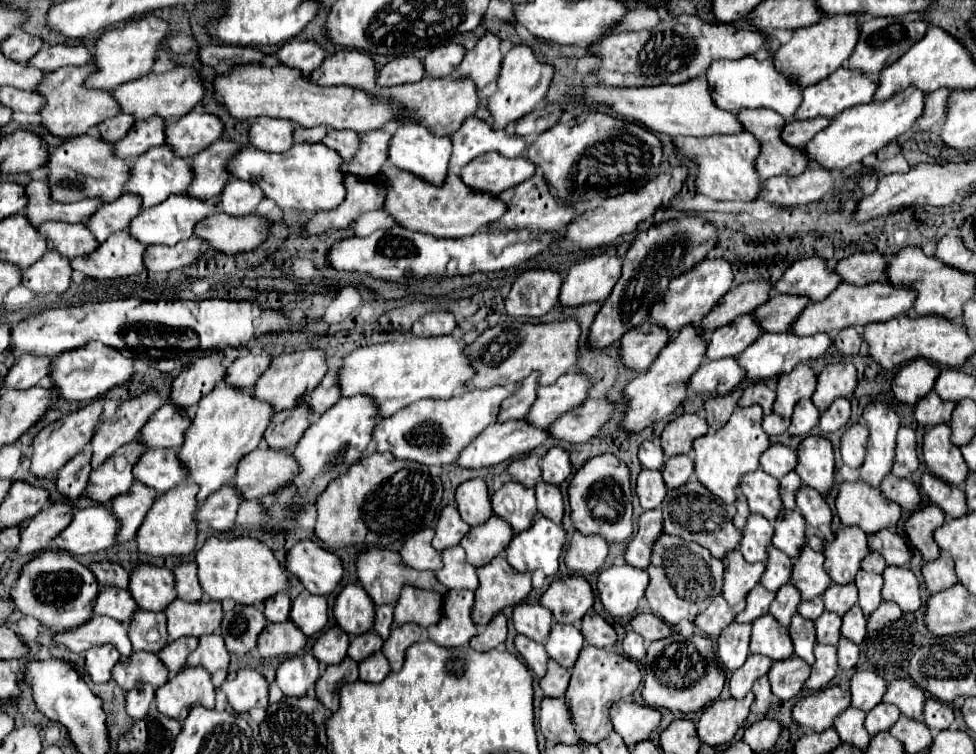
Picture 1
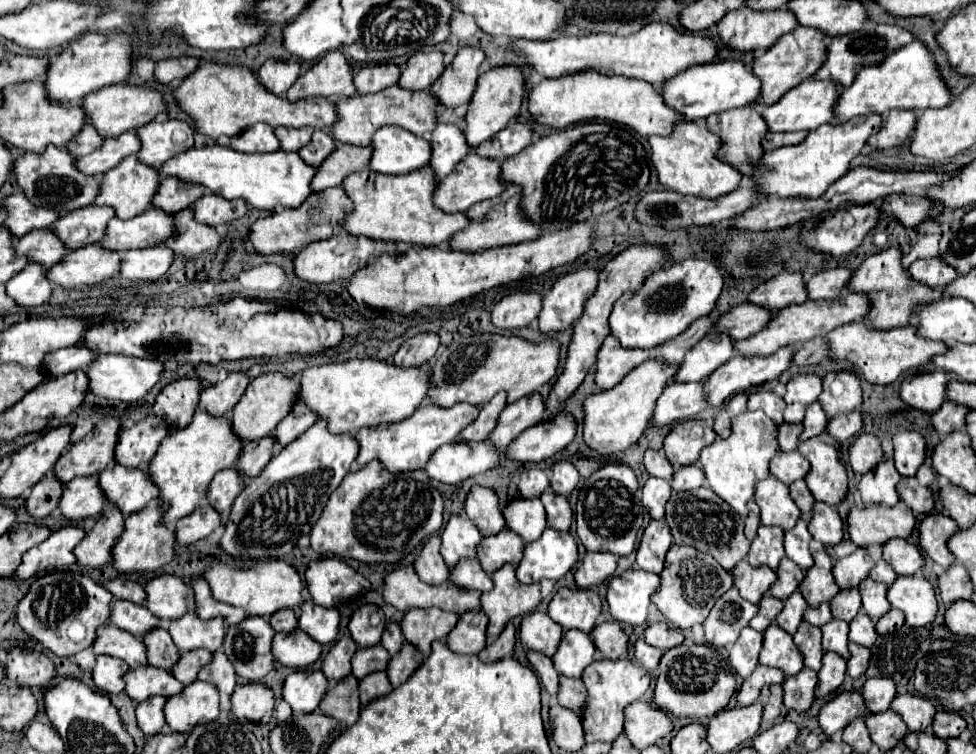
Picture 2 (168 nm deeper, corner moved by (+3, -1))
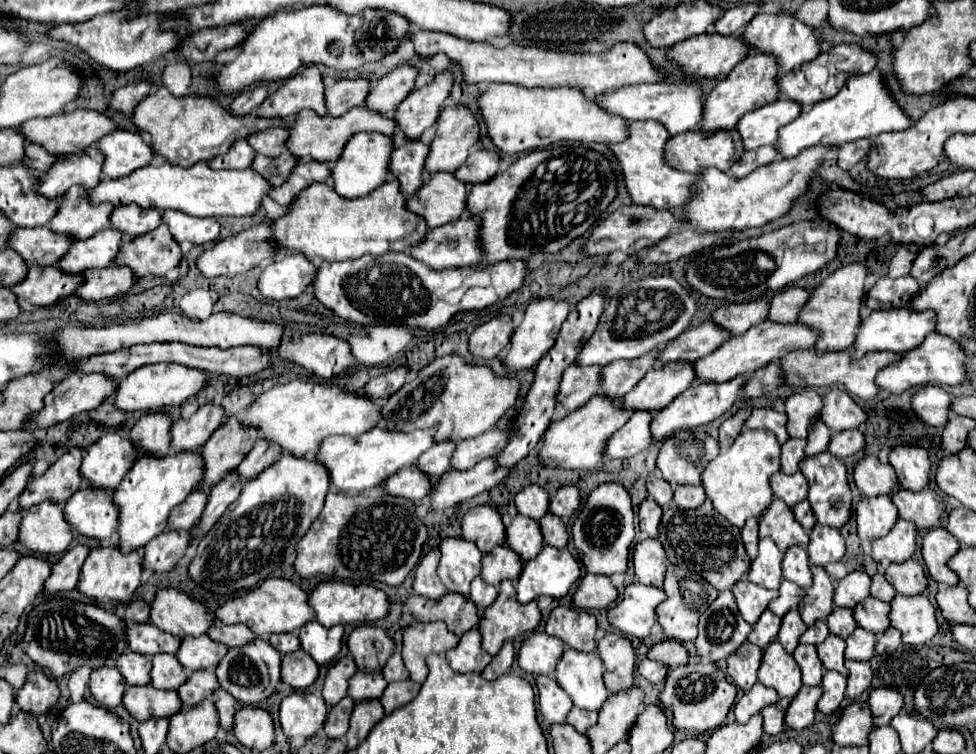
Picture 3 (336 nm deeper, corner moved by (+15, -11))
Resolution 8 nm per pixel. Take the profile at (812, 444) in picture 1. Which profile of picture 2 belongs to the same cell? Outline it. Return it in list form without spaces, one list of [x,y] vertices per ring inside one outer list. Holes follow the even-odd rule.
[[[827,432],[799,444],[799,454],[811,462],[805,482],[815,500],[837,506],[849,492],[849,478],[839,454],[841,444]]]

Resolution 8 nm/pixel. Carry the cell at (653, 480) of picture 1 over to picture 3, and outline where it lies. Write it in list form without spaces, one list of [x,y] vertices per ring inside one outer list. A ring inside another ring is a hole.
[[[647,496],[647,500],[643,500],[641,506],[639,506],[639,528],[649,538],[655,538],[657,536],[661,512],[663,512],[661,506],[651,496]]]

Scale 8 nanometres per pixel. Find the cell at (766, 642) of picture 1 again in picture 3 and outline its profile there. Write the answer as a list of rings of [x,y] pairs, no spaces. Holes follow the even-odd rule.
[[[773,640],[763,650],[763,660],[759,666],[759,682],[775,688],[779,698],[793,698],[801,688],[801,670],[791,654]]]

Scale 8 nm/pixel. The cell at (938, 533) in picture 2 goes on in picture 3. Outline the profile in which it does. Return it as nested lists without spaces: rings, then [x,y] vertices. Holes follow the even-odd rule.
[[[931,528],[921,542],[921,556],[923,562],[927,566],[929,576],[935,582],[953,586],[957,584],[957,574],[953,570],[947,568],[947,560],[959,550],[957,540],[953,540],[953,536],[949,536],[947,530],[943,528]]]

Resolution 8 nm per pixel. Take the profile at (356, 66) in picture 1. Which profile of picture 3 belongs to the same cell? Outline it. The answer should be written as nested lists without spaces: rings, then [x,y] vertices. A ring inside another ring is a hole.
[[[317,66],[303,68],[285,80],[283,86],[261,104],[257,114],[263,118],[289,118],[305,108],[315,110],[319,116],[327,114],[325,84]]]

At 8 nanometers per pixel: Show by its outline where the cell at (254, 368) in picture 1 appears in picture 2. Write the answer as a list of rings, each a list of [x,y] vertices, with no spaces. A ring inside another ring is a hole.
[[[231,372],[227,376],[227,380],[203,390],[203,394],[199,398],[199,408],[205,410],[207,414],[215,416],[215,418],[225,416],[239,402],[239,398],[243,396],[249,382],[251,380],[249,380],[247,374]]]

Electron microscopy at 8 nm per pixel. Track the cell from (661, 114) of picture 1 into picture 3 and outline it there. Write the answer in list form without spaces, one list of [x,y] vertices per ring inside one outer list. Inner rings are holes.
[[[489,84],[479,98],[479,106],[491,140],[499,150],[509,154],[547,148],[563,140],[617,144],[629,136],[629,124],[621,116],[609,114],[593,98],[571,86],[521,88],[517,84]]]

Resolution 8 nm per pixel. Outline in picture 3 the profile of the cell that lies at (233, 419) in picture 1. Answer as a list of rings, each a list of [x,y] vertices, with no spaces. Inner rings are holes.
[[[173,452],[169,456],[141,456],[129,476],[115,488],[113,502],[119,506],[119,546],[123,552],[141,550],[151,538],[167,530],[169,516],[201,482],[205,464],[201,452]]]

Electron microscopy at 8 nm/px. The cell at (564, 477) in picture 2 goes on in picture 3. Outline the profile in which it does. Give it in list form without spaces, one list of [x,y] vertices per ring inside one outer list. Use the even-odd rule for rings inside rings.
[[[559,486],[549,498],[549,512],[559,518],[569,518],[579,508],[579,492],[575,486]]]

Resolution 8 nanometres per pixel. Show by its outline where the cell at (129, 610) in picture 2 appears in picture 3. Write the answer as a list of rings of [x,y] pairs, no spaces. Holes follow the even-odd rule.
[[[149,622],[145,624],[127,624],[125,628],[125,638],[127,638],[127,646],[133,652],[139,654],[159,654],[159,652],[167,652],[167,654],[175,654],[179,648],[179,640],[155,626],[151,626]]]

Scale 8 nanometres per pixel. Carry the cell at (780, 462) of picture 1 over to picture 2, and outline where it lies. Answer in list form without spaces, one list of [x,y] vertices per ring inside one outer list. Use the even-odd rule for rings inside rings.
[[[779,452],[771,460],[771,474],[787,486],[805,478],[805,472],[809,472],[809,460],[805,460],[799,452]]]

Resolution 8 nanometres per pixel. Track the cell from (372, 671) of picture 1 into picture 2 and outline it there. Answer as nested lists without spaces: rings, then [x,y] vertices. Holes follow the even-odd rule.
[[[375,672],[375,674],[369,674],[365,676],[361,682],[359,682],[359,692],[361,692],[361,704],[367,706],[369,702],[373,702],[375,698],[381,698],[381,696],[387,696],[389,692],[393,690],[389,678],[385,672]]]

